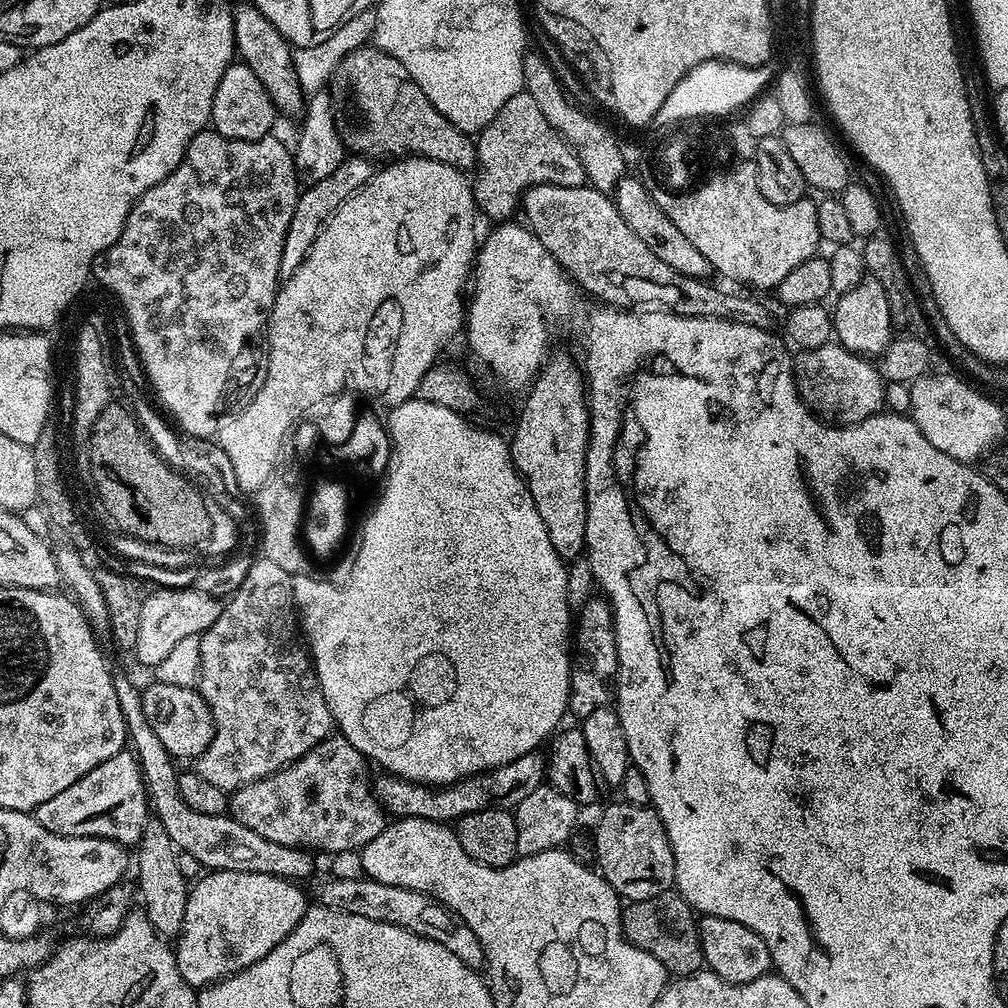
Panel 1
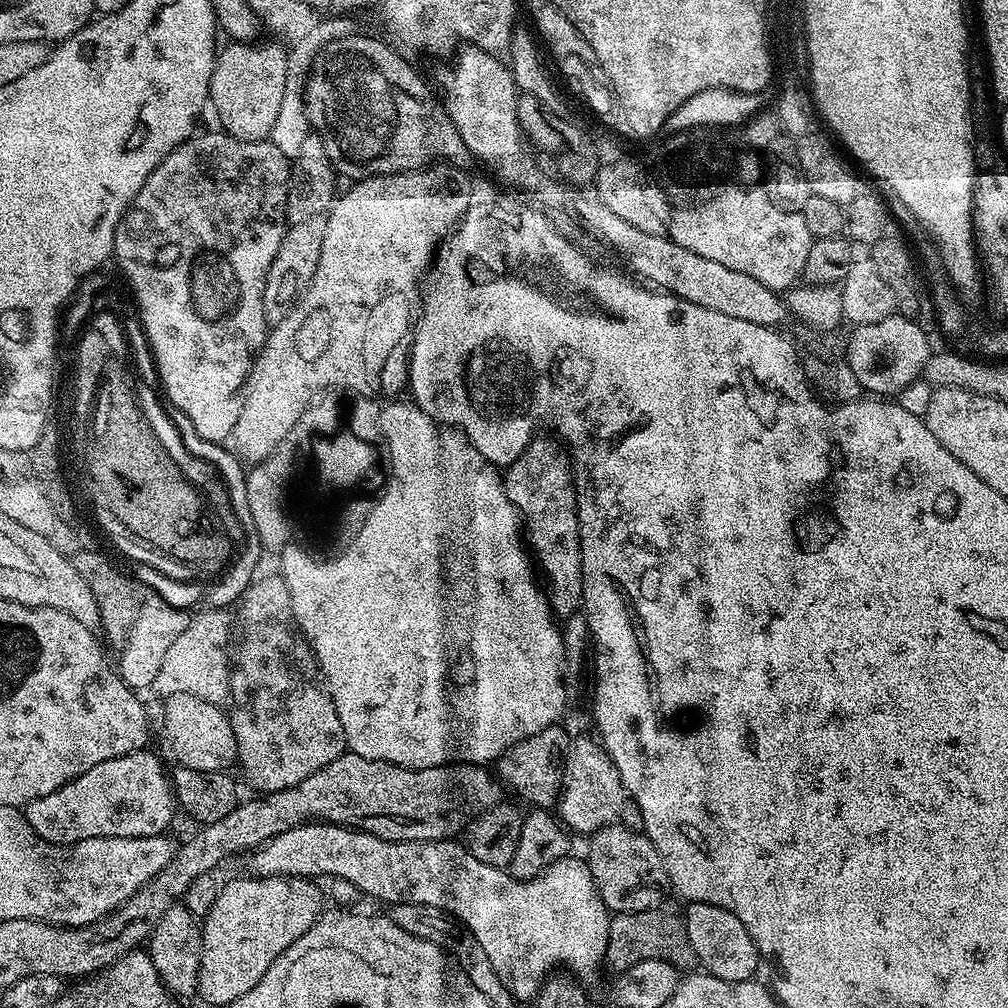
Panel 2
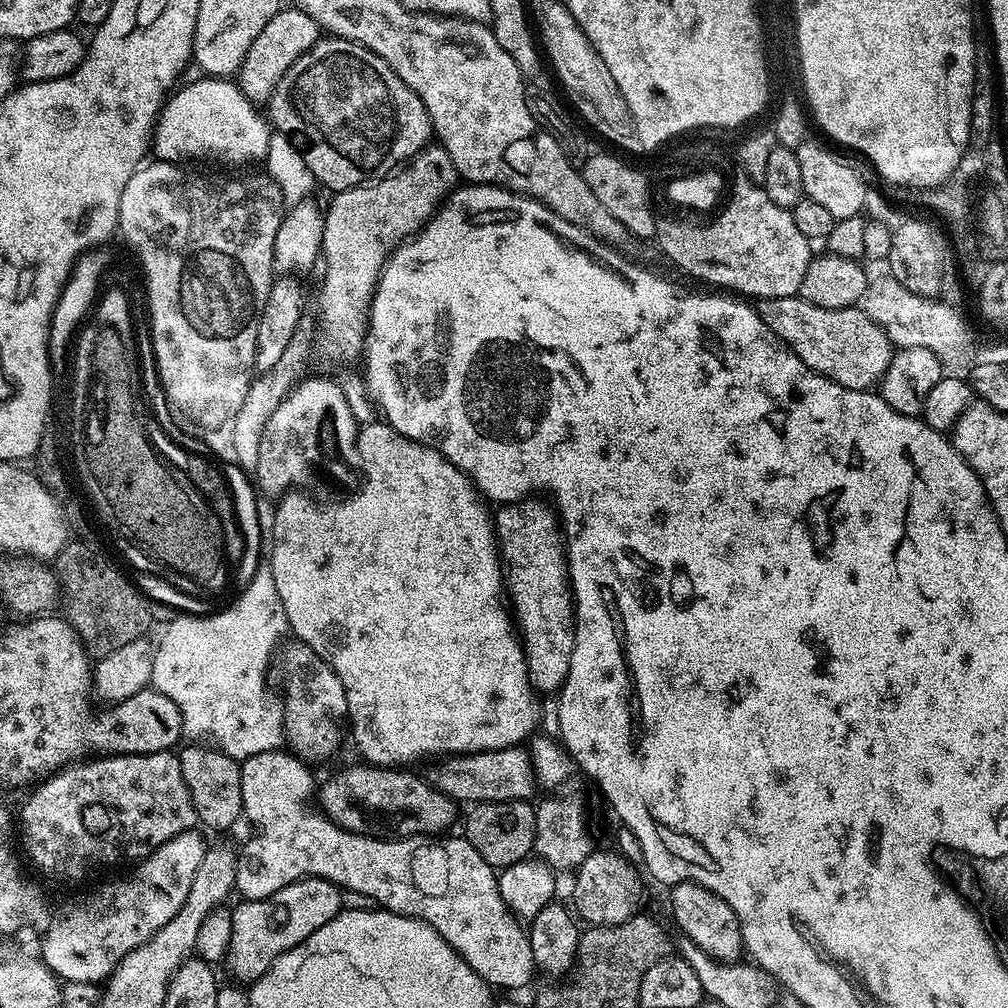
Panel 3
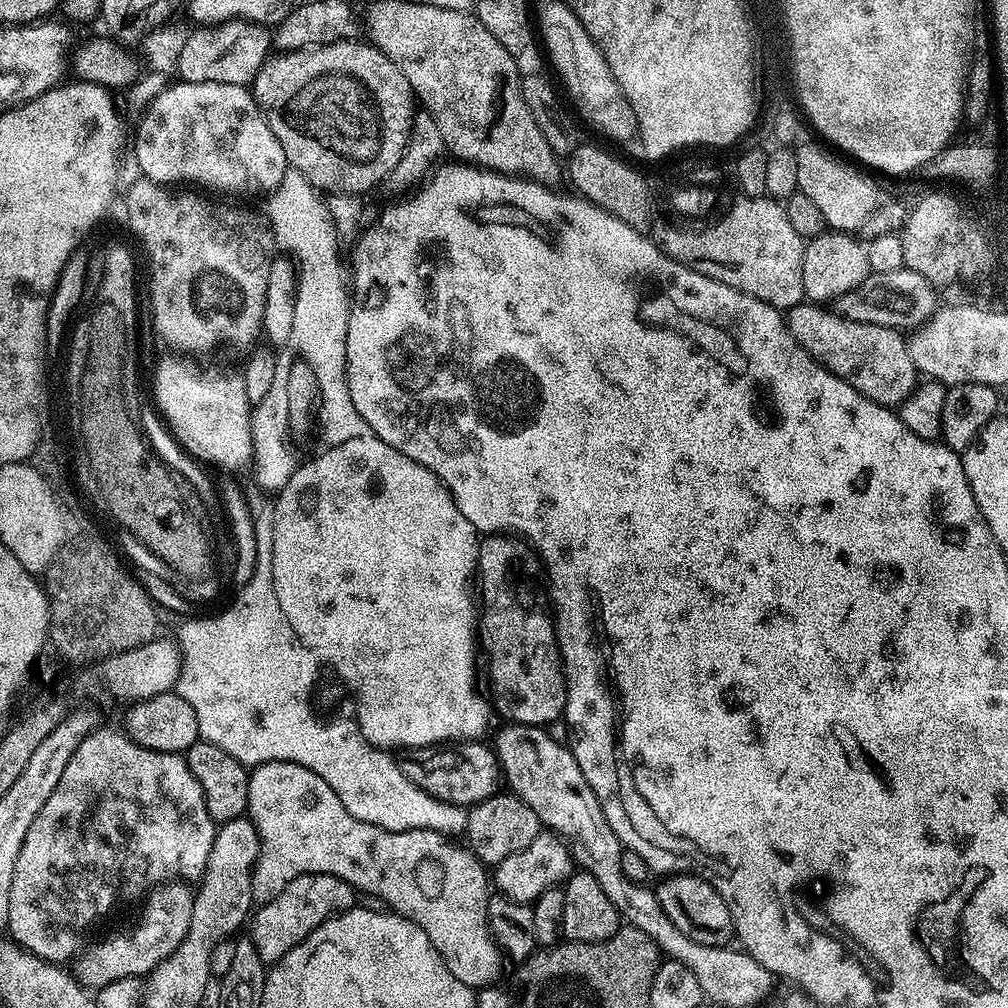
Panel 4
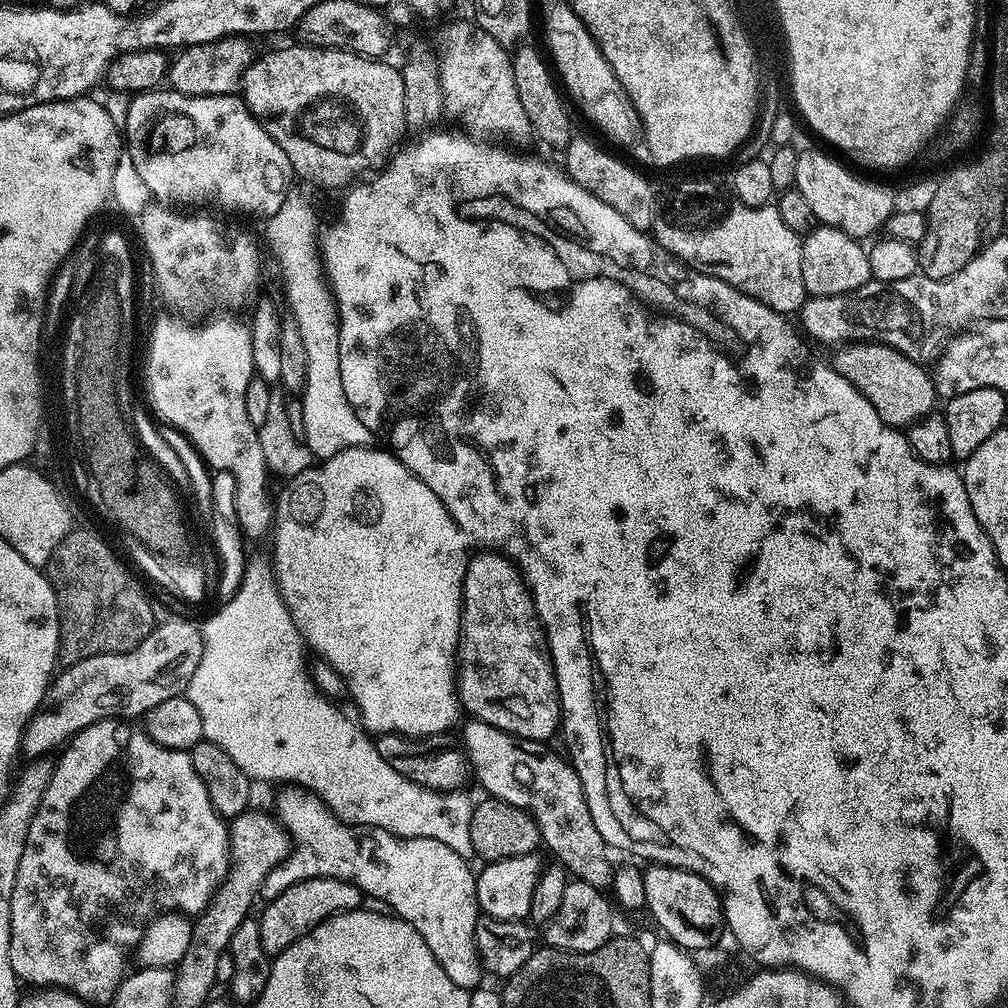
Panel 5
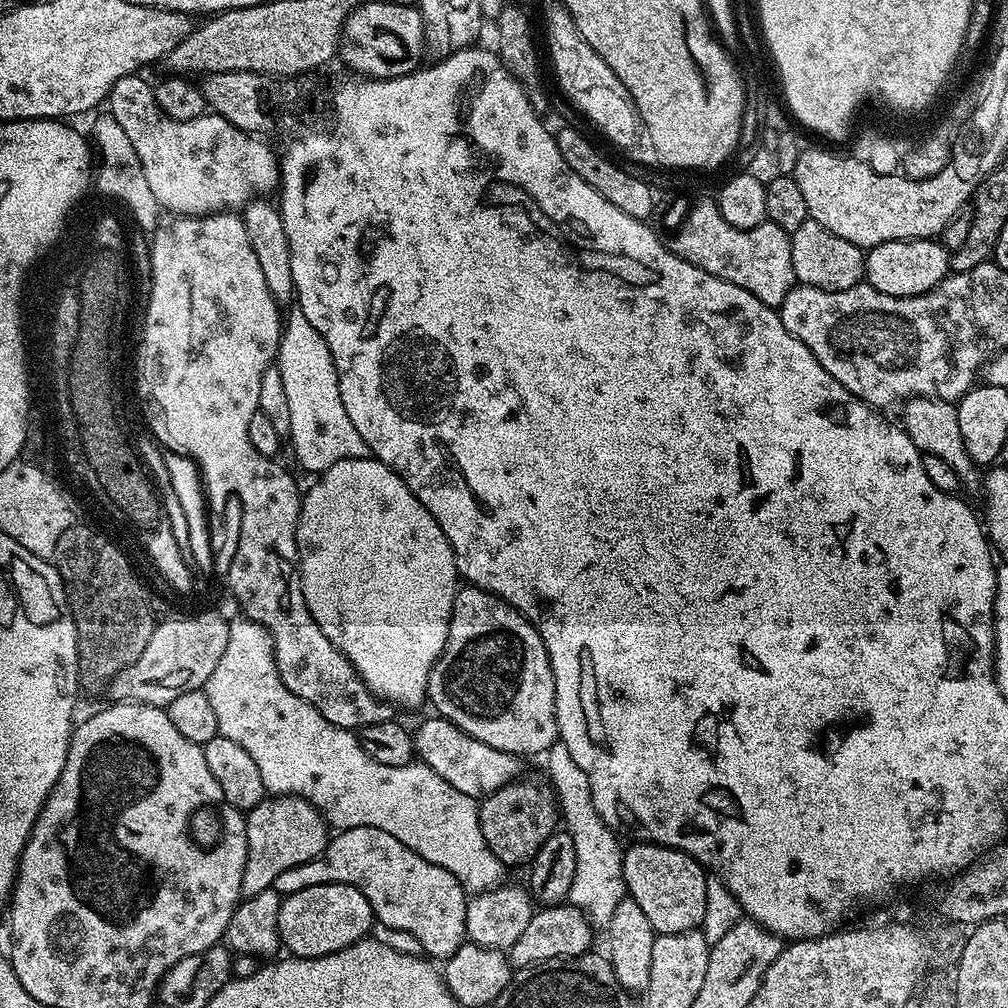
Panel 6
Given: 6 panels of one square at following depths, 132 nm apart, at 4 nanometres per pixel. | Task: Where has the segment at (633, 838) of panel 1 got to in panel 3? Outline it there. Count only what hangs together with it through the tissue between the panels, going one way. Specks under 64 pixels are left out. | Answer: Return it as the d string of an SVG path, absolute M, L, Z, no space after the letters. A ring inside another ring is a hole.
M594 850L574 872L576 885L572 888L572 900L576 903L575 915L588 926L621 924L637 915L641 911L640 903L644 900L645 877L642 872L640 877L640 872L637 865L615 850Z

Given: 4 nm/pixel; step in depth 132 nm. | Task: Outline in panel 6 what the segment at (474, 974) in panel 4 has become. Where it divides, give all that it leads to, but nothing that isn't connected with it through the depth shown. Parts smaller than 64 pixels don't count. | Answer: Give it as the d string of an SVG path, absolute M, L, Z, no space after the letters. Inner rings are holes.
M358 826L337 831L317 860L282 870L274 887L277 892L289 896L298 890L306 890L306 886L319 884L349 884L362 890L379 923L414 934L421 949L437 961L450 959L466 942L469 893L454 874L442 866L434 866L434 862L426 862L422 854L410 850L410 846L402 846L402 842L398 842L394 834L386 834L386 830Z

